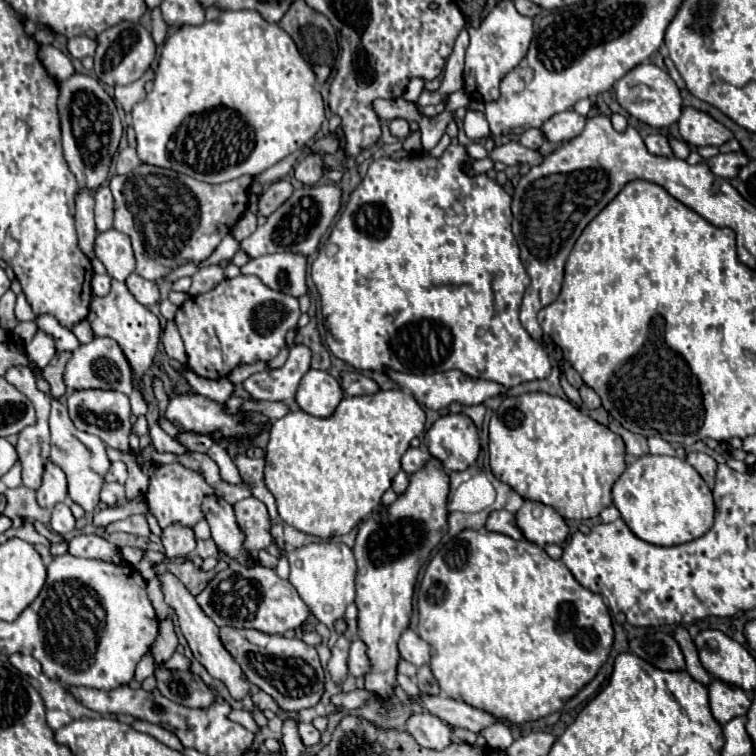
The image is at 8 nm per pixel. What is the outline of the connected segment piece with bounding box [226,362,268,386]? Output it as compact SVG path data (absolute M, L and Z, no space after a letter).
M258 362L258 364L240 364L240 366L236 366L226 378L228 378L234 386L238 386L238 384L242 384L248 376L252 376L252 374L256 374L256 372L264 372L264 370L268 370L268 366L266 366L264 362Z

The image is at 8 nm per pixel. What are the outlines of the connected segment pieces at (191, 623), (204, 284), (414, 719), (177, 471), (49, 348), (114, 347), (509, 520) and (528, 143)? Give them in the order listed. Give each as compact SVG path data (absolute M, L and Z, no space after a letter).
M160 564L154 566L154 572L160 580L160 586L162 586L162 594L164 594L164 600L166 604L176 612L178 616L178 624L180 624L180 630L194 654L194 658L218 680L222 680L226 684L226 688L230 690L230 694L240 700L248 694L248 684L246 680L242 680L242 670L238 668L238 664L234 664L234 658L226 652L226 648L222 648L222 642L220 642L220 636L218 636L218 626L202 612L202 608L198 608L198 602L196 598L188 592L188 588L172 574L168 572L166 568L162 568Z
M206 266L200 268L194 276L192 276L192 286L188 290L190 296L198 296L204 292L210 292L214 286L220 284L220 280L224 278L224 272L220 266Z
M414 712L410 714L408 722L406 722L406 730L414 736L414 740L424 746L424 748L432 748L432 750L442 750L446 746L450 746L450 728L448 724L444 724L442 720L438 720L432 714L426 712Z
M164 464L158 466L156 474L150 480L150 486L146 490L146 502L150 506L150 512L156 516L160 528L166 528L172 522L180 522L184 526L194 528L194 524L200 518L204 518L200 506L202 506L202 496L206 494L212 494L212 488L206 484L206 480L200 474L186 470L182 464Z
M38 330L32 342L38 344L38 350L26 350L26 354L28 354L28 358L32 360L34 368L36 368L36 370L42 370L42 368L54 358L54 352L56 352L54 338L52 338L50 334Z
M94 338L92 342L82 344L78 350L74 350L64 372L64 382L68 386L68 392L84 388L102 388L102 390L116 390L122 394L130 394L136 386L132 366L128 364L118 342L110 338Z
M508 510L490 512L490 516L488 516L488 520L486 520L486 530L506 534L506 536L510 536L510 538L514 538L514 540L520 540L520 538L522 538L522 532L520 532L520 528L516 526L516 520L514 520L514 516L512 516Z
M530 128L530 130L526 130L526 132L520 136L520 144L526 146L526 148L530 148L530 150L538 150L538 148L544 144L544 136L542 136L540 130Z

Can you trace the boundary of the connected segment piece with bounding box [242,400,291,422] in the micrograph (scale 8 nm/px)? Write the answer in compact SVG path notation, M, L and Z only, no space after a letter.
M250 400L242 406L246 411L260 412L266 415L271 422L285 416L291 409L284 402L270 402Z

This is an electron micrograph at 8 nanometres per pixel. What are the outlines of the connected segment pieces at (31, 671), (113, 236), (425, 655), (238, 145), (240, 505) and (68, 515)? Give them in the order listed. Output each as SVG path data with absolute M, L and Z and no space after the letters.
M12 654L10 664L18 668L22 674L37 678L41 673L40 663L33 656L22 656L22 654Z
M114 228L100 232L96 236L96 256L102 260L108 274L120 282L124 282L134 272L136 260L130 238L124 232Z
M408 628L400 640L398 640L398 650L400 656L408 662L412 662L414 666L422 666L430 662L430 646L418 636L418 632L414 632L412 628Z
M215 6L205 10L206 21L200 26L182 26L178 28L162 46L162 54L160 54L160 64L156 68L156 82L152 92L146 96L146 100L138 102L132 110L132 126L136 130L136 140L138 140L138 158L146 164L154 164L154 166L162 166L162 168L170 168L176 172L182 172L186 176L192 176L200 182L208 182L208 184L220 184L220 182L228 182L234 180L242 174L250 174L250 176L258 176L264 170L268 170L270 166L274 166L276 162L280 162L284 156L296 152L298 148L304 148L308 140L312 140L316 136L316 132L320 130L322 122L326 120L326 108L324 108L324 100L320 96L320 92L314 88L316 76L312 72L312 68L306 64L306 60L300 56L294 40L278 26L278 24L268 24L262 20L262 16L254 10L240 10L240 12L230 12L221 10Z
M250 496L234 504L236 520L240 530L244 532L244 548L250 552L258 552L268 548L274 538L270 534L270 522L268 522L268 510L264 502Z
M64 502L56 504L52 510L52 520L50 520L52 530L56 530L58 534L68 534L68 532L74 532L74 524L76 524L76 520L74 520L68 504L64 504Z

